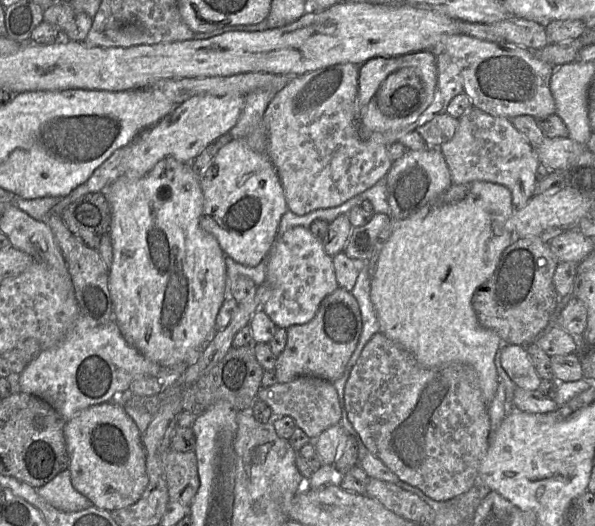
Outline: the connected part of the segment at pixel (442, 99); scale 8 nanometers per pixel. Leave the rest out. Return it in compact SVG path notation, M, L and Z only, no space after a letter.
M444 51L437 52L437 86L429 107L416 120L421 126L438 114L446 113L450 101L463 93L463 79L459 67Z

